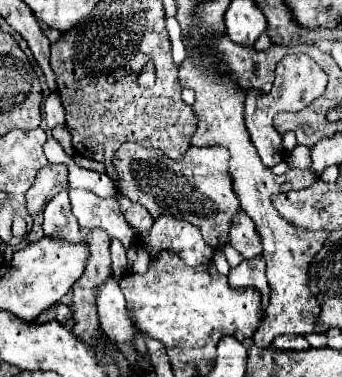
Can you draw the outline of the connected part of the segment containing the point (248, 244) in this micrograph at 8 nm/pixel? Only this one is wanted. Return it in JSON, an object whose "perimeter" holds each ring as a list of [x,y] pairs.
{"perimeter":[[[241,211],[235,219],[233,219],[233,227],[229,231],[229,243],[245,257],[245,259],[253,259],[257,255],[263,253],[261,247],[261,239],[259,233],[255,229],[255,223],[251,223],[251,219]]]}

